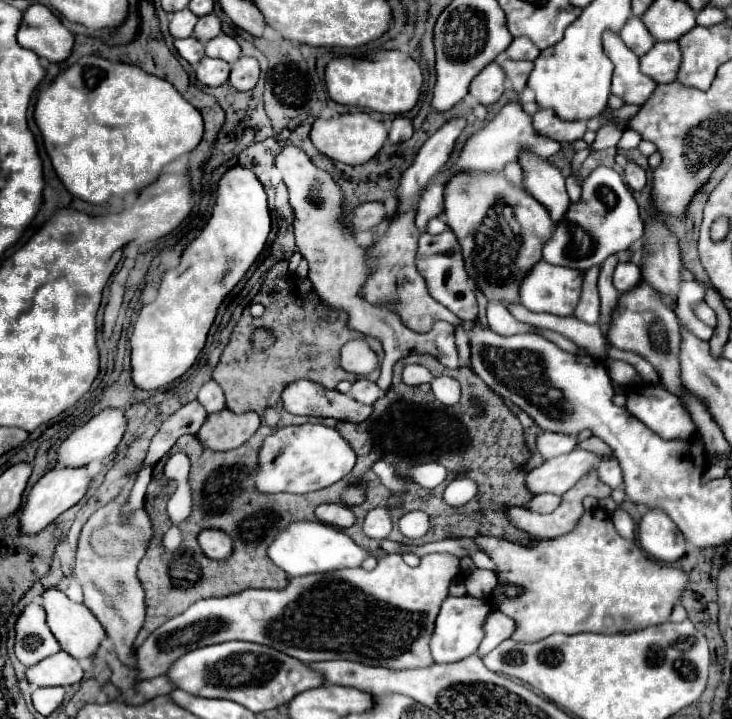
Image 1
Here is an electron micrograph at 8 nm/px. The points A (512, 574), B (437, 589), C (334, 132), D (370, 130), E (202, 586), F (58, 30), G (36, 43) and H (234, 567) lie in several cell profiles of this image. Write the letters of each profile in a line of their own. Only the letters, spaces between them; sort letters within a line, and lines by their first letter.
A
B
C D
E H
F G

